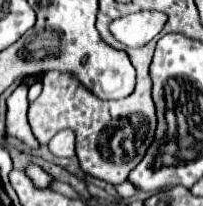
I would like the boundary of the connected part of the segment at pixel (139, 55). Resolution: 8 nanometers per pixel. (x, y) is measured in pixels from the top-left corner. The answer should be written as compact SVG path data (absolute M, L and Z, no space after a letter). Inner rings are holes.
M148 42L142 48L124 46L124 50L128 52L128 56L138 72L138 86L132 96L122 98L122 100L104 102L104 100L96 98L94 94L90 94L90 90L86 90L78 82L74 82L74 78L70 78L70 74L46 72L42 76L42 94L28 108L28 122L30 122L32 132L38 138L38 142L48 144L56 132L70 128L76 134L76 152L78 152L80 166L86 174L106 182L126 181L128 174L130 174L130 168L139 164L145 156L148 146L153 142L157 126L156 108L154 108L154 100L152 100L152 80L150 80L150 72L148 72L150 62L152 62L152 54L154 54L154 46L156 46L156 42ZM130 114L142 114L146 118L146 122L150 122L144 138L136 140L136 154L110 154L110 150L106 152L100 146L102 144L102 130L110 128L110 126L106 126L106 122L118 122L120 118L130 116Z

